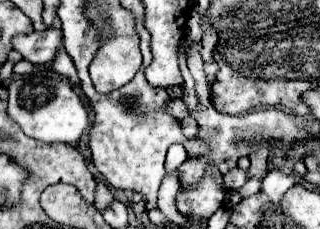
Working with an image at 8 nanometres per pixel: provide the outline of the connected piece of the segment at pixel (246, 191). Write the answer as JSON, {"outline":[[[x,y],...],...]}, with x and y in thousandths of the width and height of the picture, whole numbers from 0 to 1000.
{"outline":[[[788,777],[778,782],[747,830],[744,838],[753,847],[756,869],[778,860],[813,830],[819,782]]]}

